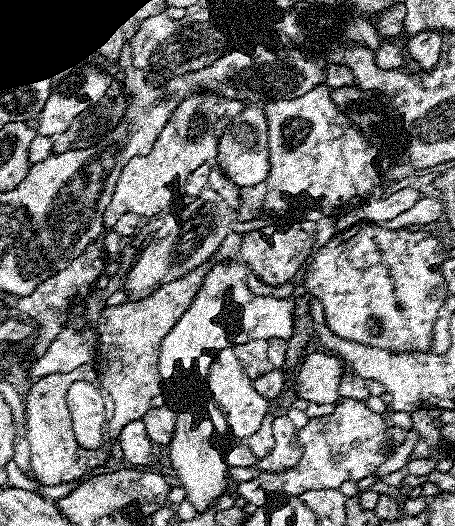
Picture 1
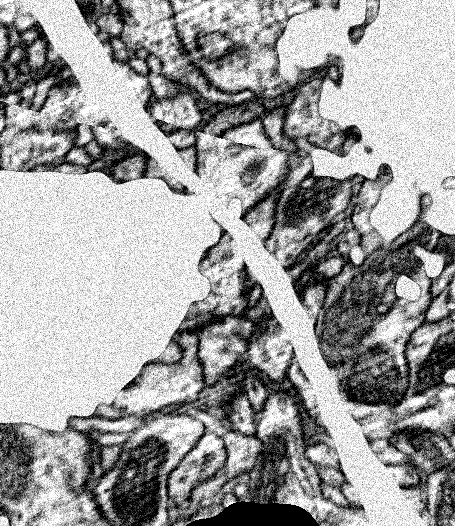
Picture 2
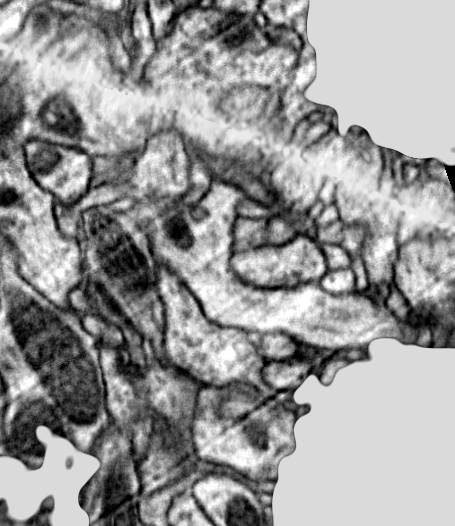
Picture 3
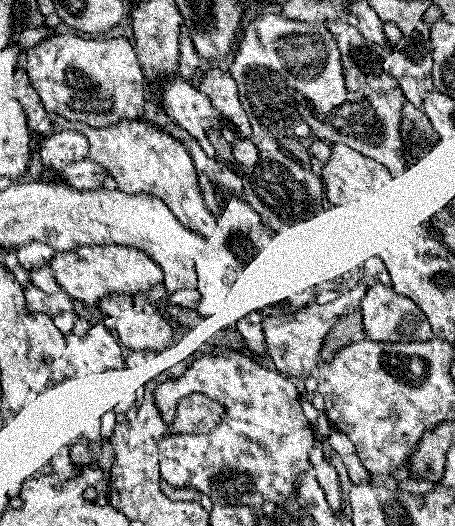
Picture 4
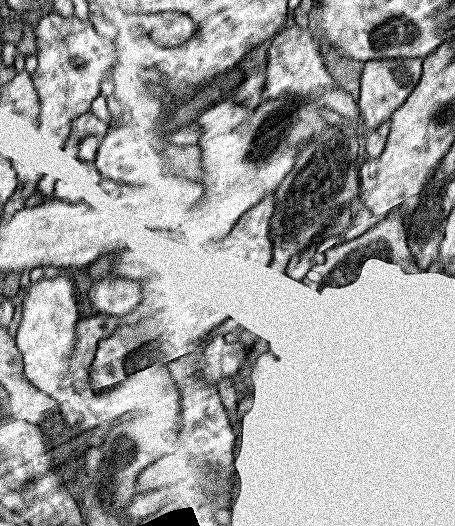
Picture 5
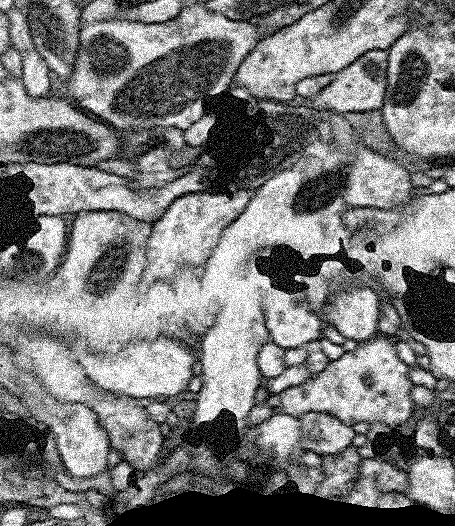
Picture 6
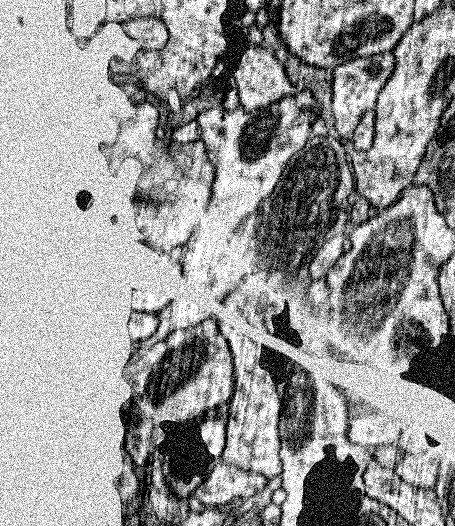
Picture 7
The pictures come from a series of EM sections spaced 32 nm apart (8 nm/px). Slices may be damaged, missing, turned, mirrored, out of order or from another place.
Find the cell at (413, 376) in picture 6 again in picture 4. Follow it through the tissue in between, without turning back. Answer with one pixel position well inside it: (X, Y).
(108, 420)

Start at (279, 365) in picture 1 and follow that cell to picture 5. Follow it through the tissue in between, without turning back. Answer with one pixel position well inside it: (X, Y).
(189, 136)

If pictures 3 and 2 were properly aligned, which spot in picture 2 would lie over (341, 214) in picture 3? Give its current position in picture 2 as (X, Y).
(62, 158)

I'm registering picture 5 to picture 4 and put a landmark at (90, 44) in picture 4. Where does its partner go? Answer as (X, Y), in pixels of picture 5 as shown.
(128, 408)

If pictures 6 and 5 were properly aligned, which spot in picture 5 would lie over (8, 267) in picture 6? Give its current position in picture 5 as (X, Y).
(119, 468)

